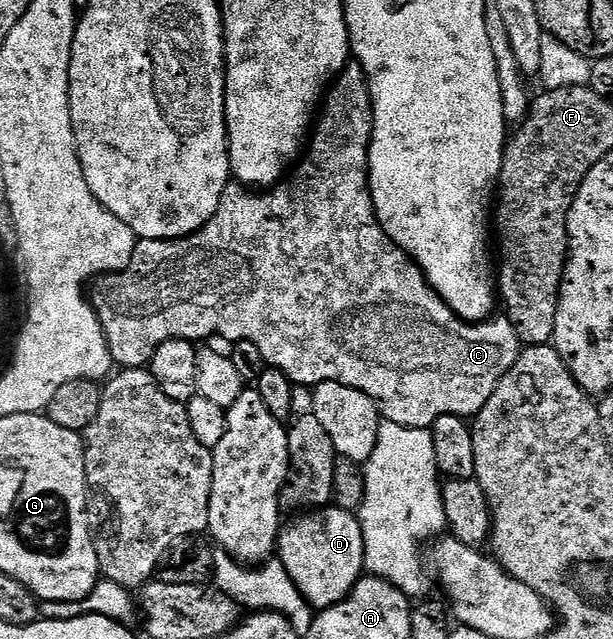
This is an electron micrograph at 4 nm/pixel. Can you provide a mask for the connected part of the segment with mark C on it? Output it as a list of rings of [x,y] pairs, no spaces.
[[[352,60],[340,71],[325,97],[322,115],[310,136],[308,157],[307,152],[303,157],[304,176],[296,176],[293,180],[285,179],[263,194],[249,190],[243,184],[229,182],[214,218],[206,227],[200,228],[193,236],[185,236],[183,240],[140,240],[124,271],[101,276],[95,281],[96,293],[91,293],[90,299],[96,309],[96,316],[100,319],[104,337],[108,340],[113,361],[124,370],[144,368],[151,365],[152,356],[158,346],[162,346],[162,342],[201,342],[200,340],[208,340],[211,336],[225,336],[228,342],[254,342],[261,350],[266,364],[282,370],[292,379],[293,385],[315,386],[322,382],[338,382],[366,394],[370,399],[379,402],[380,415],[384,420],[400,426],[429,429],[440,417],[475,417],[493,396],[501,378],[518,362],[522,351],[520,339],[507,315],[500,314],[479,322],[469,322],[456,315],[455,310],[428,284],[424,271],[417,266],[416,261],[389,238],[384,227],[380,225],[380,219],[376,217],[376,207],[368,185],[368,147],[371,141],[372,99],[368,89],[368,76],[362,66]]]

